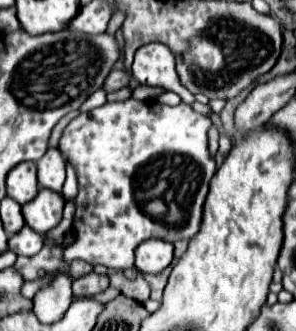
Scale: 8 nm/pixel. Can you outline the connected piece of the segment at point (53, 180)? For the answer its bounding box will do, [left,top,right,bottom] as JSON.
[36,149,66,193]

